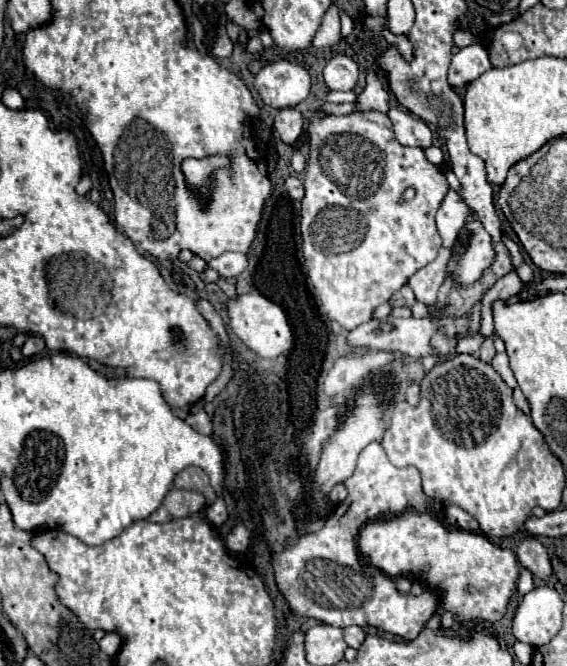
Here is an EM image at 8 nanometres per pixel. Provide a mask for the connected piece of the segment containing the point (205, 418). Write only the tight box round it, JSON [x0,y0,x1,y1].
[186,412,212,434]

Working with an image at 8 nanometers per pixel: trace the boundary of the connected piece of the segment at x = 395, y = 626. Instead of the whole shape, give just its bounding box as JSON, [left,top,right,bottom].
[272,442,438,640]

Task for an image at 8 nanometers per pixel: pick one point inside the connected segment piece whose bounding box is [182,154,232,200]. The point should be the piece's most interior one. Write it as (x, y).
(199, 172)

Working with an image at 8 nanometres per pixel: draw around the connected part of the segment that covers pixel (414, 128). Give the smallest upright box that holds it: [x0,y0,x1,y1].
[388,108,432,148]

